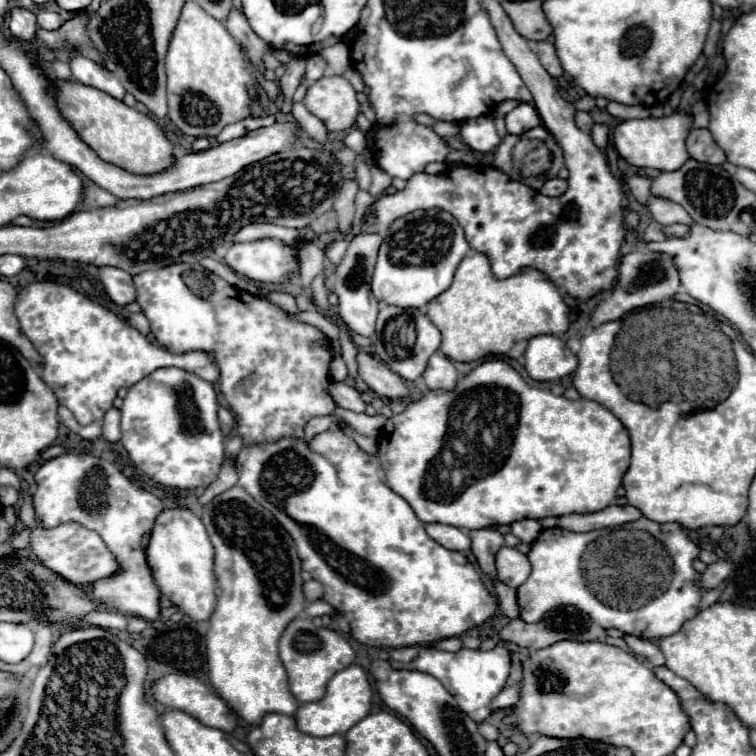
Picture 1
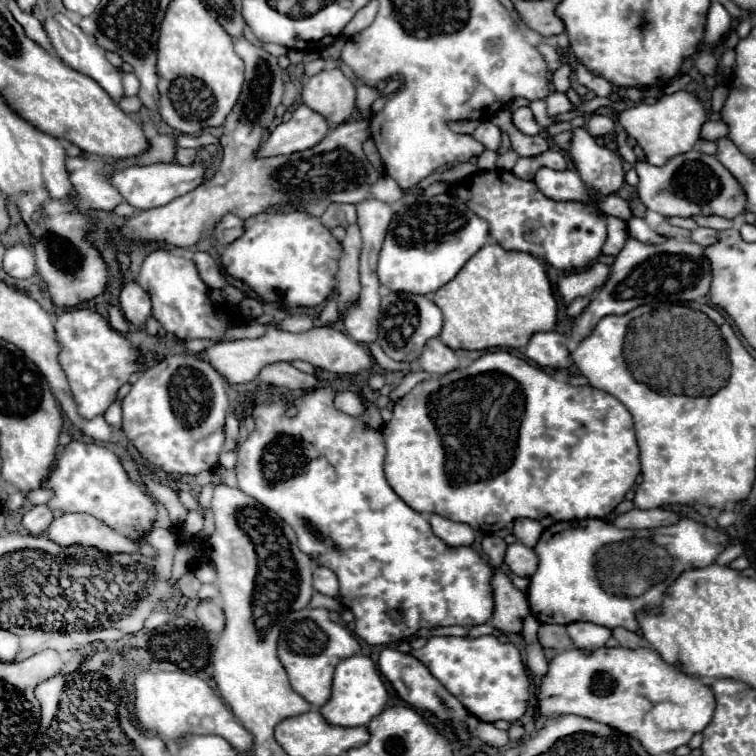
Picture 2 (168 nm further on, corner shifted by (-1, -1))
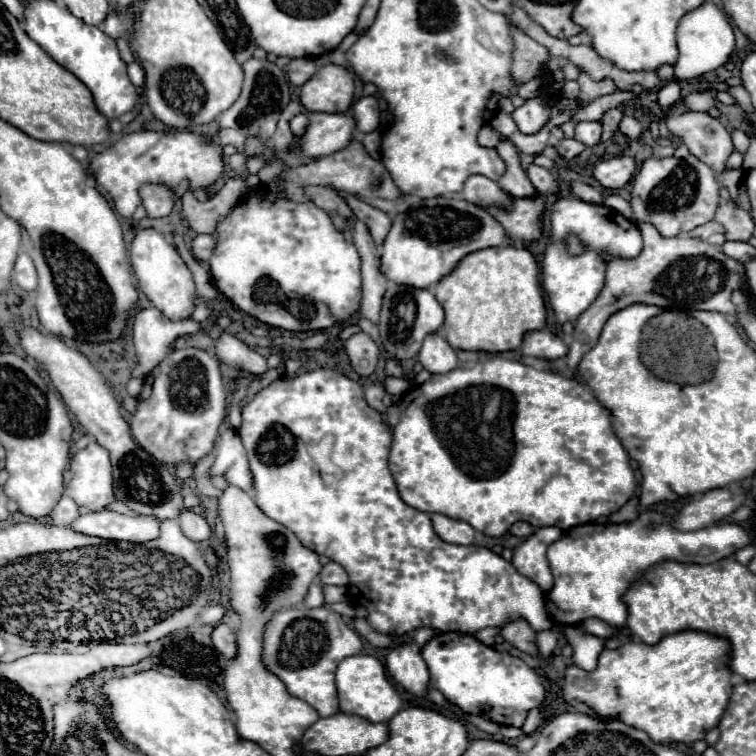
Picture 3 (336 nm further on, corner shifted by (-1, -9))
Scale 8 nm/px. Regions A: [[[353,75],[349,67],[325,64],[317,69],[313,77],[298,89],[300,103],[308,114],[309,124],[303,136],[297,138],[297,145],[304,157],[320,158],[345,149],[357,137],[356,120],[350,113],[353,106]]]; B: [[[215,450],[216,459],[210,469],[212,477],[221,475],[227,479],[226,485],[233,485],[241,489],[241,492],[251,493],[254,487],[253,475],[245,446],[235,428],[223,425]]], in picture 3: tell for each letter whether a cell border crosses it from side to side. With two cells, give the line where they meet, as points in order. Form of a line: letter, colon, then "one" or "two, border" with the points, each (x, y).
A: two, border (349, 112), (309, 111), (307, 113)
B: one

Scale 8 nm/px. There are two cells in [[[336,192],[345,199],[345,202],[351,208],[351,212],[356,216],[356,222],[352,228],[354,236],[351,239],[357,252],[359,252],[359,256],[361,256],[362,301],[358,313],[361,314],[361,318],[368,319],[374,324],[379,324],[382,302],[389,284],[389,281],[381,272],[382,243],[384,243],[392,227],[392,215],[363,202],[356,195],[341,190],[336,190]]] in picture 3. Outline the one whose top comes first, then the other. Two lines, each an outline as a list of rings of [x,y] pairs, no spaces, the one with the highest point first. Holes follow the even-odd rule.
[[[336,190],[336,192],[345,199],[345,202],[351,208],[351,212],[356,216],[356,220],[364,222],[373,241],[377,242],[377,245],[382,246],[392,227],[392,215],[363,202],[356,195],[341,190]]]
[[[356,220],[353,228],[353,243],[361,256],[362,301],[361,318],[379,324],[380,311],[386,288],[389,284],[381,272],[382,246],[373,241],[364,222]]]

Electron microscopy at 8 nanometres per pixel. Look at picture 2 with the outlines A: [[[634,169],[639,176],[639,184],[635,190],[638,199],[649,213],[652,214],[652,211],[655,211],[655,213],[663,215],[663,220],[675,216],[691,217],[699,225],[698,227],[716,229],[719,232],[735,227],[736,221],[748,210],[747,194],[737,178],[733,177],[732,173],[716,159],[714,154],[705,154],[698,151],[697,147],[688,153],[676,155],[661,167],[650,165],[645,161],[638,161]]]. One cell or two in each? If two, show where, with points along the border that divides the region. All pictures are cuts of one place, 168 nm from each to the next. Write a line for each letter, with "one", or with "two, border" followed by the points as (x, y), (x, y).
A: two, border (692, 218), (695, 215), (716, 215), (735, 221)

